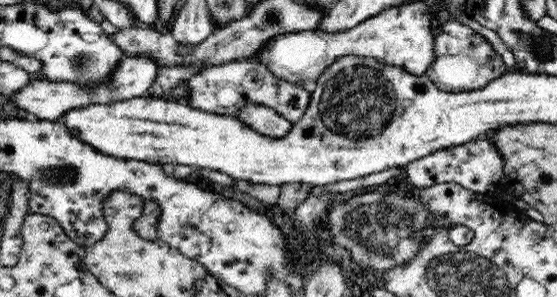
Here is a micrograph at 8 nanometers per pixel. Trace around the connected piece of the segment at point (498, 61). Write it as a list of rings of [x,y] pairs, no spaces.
[[[455,19],[444,20],[433,40],[433,62],[425,74],[437,87],[445,92],[465,92],[482,89],[492,80],[507,73],[502,56],[483,35],[473,31],[469,25]]]

